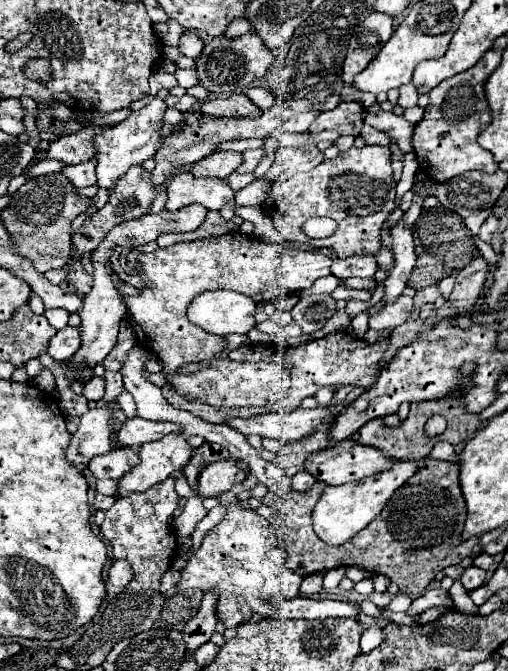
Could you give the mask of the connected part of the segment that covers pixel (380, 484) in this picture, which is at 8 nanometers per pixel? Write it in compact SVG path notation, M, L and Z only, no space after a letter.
M394 462L392 470L368 476L360 482L350 482L350 484L340 484L340 486L326 486L314 512L312 512L312 522L314 522L314 532L320 540L332 546L340 546L354 538L362 528L366 528L386 506L390 496L418 470L418 462Z

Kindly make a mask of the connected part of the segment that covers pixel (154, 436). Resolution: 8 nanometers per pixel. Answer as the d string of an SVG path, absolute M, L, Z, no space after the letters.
M132 418L126 420L124 426L120 428L118 440L128 448L138 450L142 444L160 440L170 432L180 432L180 426L176 426L174 422L152 422L144 418Z

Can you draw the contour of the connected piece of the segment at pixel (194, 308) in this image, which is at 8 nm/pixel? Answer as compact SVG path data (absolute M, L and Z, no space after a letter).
M210 290L210 292L198 294L190 302L190 306L188 306L188 320L194 322L196 326L200 326L202 330L206 330L210 334L218 334L218 336L228 336L232 332L248 334L248 330L252 330L256 326L254 310L256 310L256 302L252 298L240 294L240 292Z

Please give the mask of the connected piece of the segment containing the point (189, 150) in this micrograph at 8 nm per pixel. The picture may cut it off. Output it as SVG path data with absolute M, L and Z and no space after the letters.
M278 104L264 112L258 118L208 118L208 116L196 116L190 114L186 118L186 124L180 124L180 128L170 134L164 142L164 146L158 150L156 158L156 168L152 170L152 182L154 186L164 184L170 176L174 176L178 170L182 170L186 164L196 164L204 156L212 154L216 150L216 144L226 142L226 140L238 140L238 138L266 138L274 130L284 130L284 132L304 132L308 126L316 120L320 112L308 110L308 112L294 112L286 104Z

